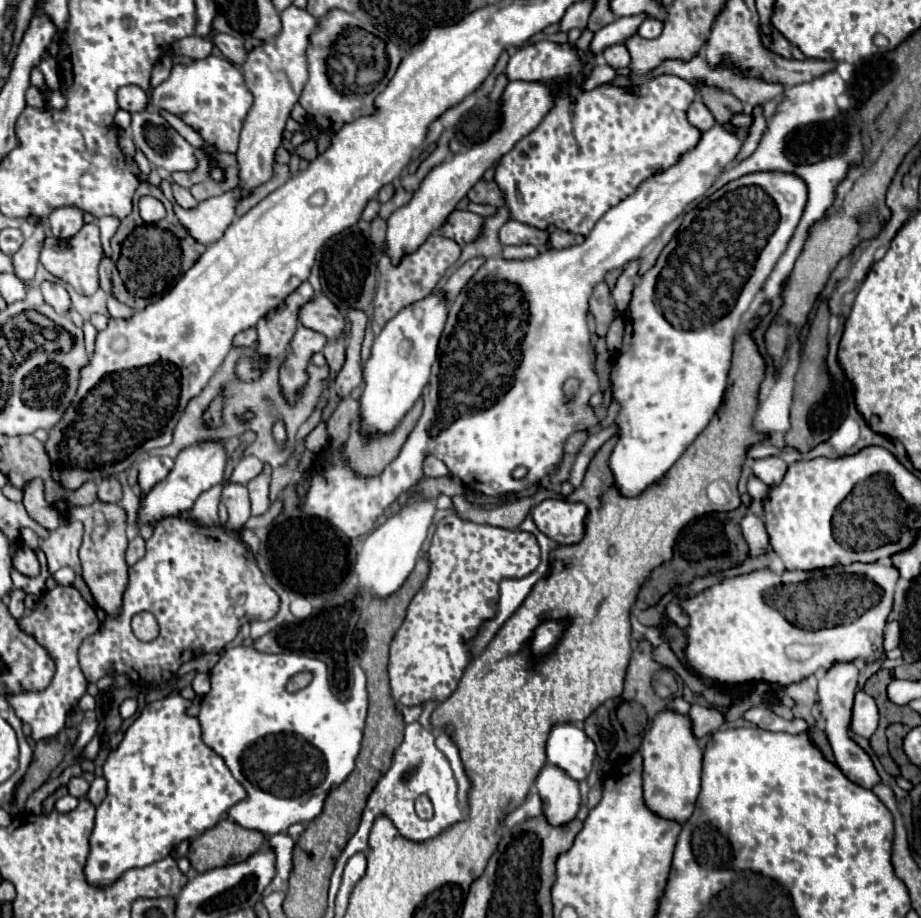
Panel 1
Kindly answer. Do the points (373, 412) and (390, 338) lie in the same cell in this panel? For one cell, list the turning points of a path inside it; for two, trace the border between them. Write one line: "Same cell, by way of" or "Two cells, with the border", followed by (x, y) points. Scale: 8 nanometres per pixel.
Same cell, by way of (385, 375)

